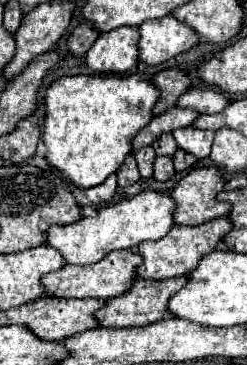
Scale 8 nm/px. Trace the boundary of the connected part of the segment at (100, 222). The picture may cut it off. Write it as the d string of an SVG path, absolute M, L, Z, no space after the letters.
M141 191L139 195L131 199L123 199L121 203L101 207L95 217L83 217L79 223L71 225L53 225L49 229L49 241L47 245L61 251L61 255L67 259L67 263L73 265L91 265L103 259L107 253L117 249L133 249L139 243L147 239L161 239L161 235L167 235L167 231L175 225L173 219L175 201L171 195L163 195L157 191Z

